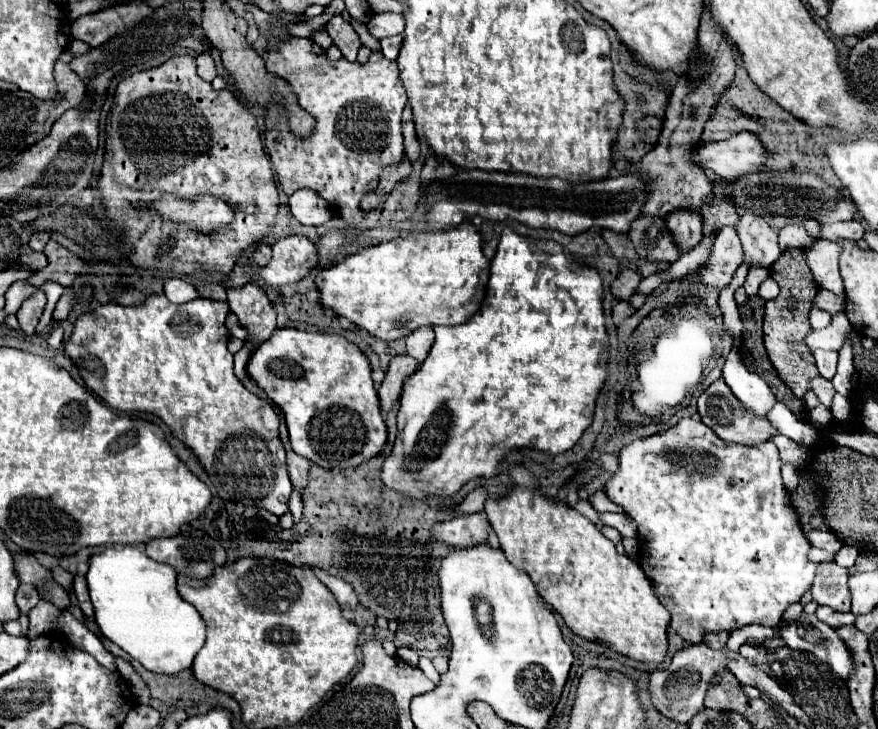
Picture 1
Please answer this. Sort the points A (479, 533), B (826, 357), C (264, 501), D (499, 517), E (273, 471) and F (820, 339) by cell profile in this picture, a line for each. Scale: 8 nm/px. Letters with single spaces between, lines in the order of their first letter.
A
B
C E
D
F

